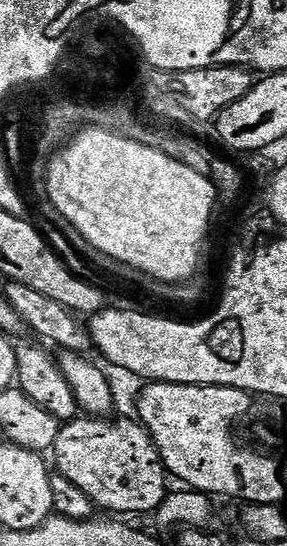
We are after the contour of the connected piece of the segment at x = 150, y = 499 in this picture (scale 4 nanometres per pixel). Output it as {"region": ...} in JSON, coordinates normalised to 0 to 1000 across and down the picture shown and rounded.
{"region":[[[265,766],[230,771],[206,786],[185,822],[188,863],[240,875],[268,897],[317,914],[334,932],[362,930],[373,936],[362,940],[551,940],[568,916],[589,907],[589,866],[568,855],[547,817],[481,767],[387,767]]]}

